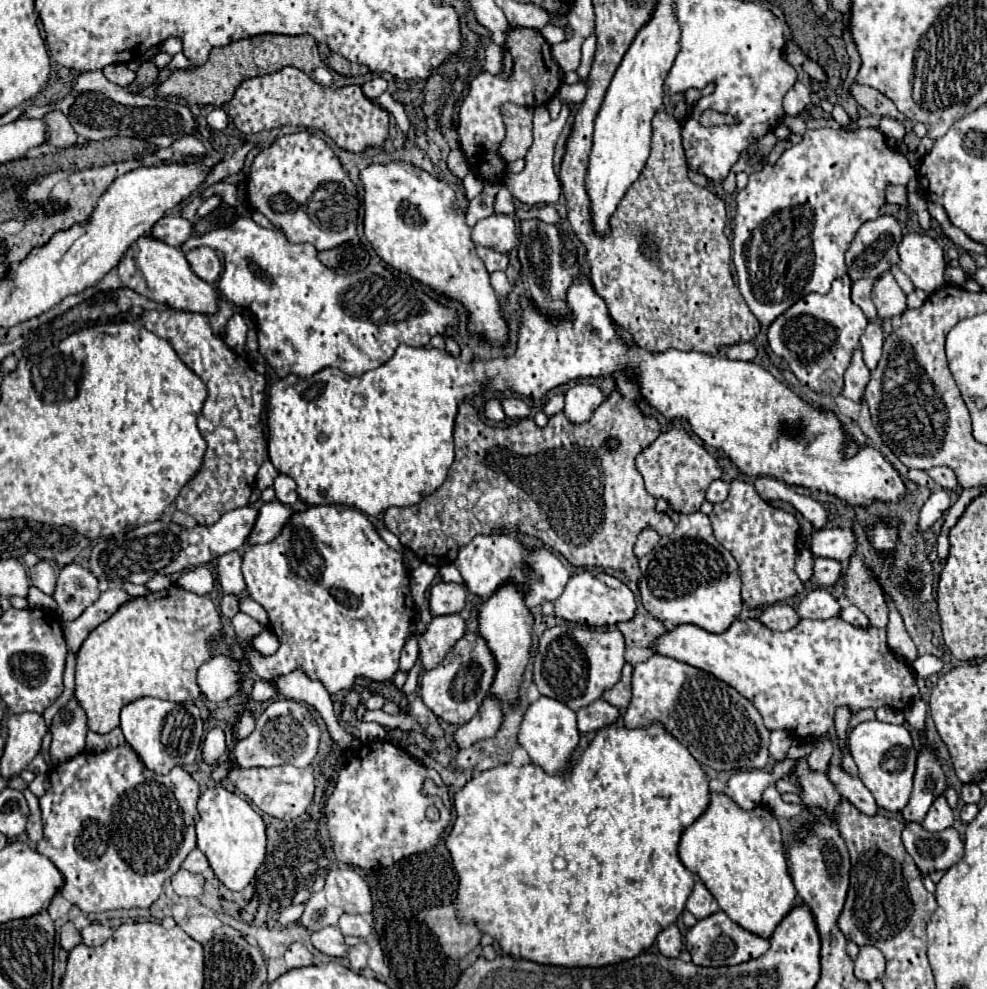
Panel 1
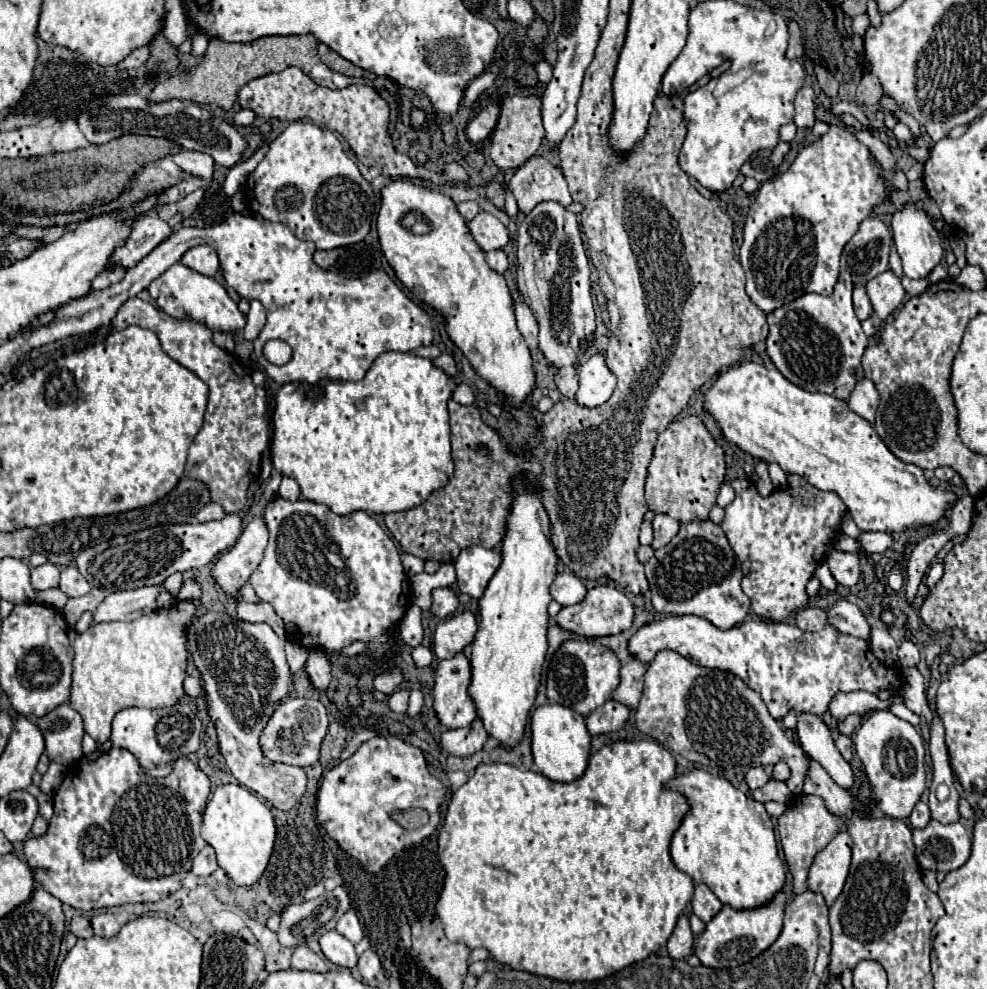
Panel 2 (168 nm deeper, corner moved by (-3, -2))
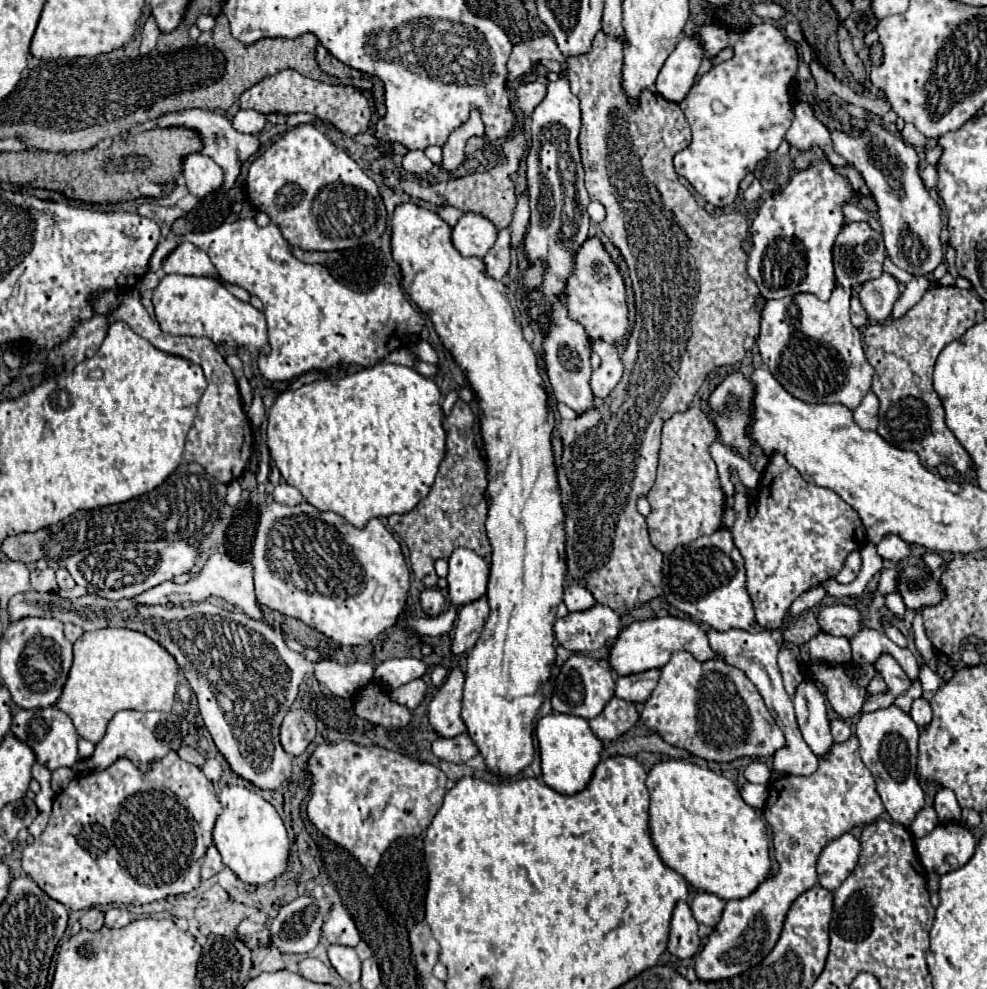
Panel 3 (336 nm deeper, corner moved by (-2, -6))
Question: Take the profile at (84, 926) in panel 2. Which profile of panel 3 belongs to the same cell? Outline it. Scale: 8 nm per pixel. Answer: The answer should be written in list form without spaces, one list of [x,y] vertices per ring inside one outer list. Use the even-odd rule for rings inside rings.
[[[91,908],[91,910],[87,910],[83,916],[81,916],[81,926],[85,928],[85,930],[99,930],[101,926],[103,926],[103,922],[105,922],[105,914],[103,914],[103,910],[101,908]]]

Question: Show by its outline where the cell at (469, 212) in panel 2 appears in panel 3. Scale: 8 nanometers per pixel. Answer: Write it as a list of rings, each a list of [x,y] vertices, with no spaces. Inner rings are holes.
[[[439,206],[439,208],[437,208],[437,214],[439,214],[449,226],[455,226],[463,212],[457,210],[457,208],[453,208],[453,206]]]

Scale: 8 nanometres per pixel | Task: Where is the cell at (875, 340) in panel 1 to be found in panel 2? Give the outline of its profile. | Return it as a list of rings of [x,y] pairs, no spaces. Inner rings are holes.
[[[886,270],[880,276],[876,276],[874,280],[870,280],[866,284],[866,290],[868,290],[868,296],[870,296],[872,306],[874,306],[874,316],[864,320],[862,328],[864,328],[868,338],[874,338],[880,332],[880,324],[894,310],[898,310],[904,304],[906,292],[900,284],[900,278],[896,278],[892,270]]]

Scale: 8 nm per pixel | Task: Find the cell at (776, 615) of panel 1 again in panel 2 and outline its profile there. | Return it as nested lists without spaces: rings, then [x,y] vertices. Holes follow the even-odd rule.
[[[802,608],[794,614],[794,626],[798,626],[804,632],[816,632],[822,630],[826,624],[826,610],[822,608]]]

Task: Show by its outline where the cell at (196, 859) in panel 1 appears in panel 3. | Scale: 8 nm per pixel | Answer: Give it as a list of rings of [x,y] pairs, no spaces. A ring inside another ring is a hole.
[[[209,846],[207,854],[205,854],[205,862],[203,862],[203,872],[201,872],[201,878],[203,878],[203,880],[207,880],[207,878],[211,878],[213,874],[221,872],[223,868],[225,868],[225,864],[223,864],[223,860],[221,860],[219,850],[217,850],[215,846]]]

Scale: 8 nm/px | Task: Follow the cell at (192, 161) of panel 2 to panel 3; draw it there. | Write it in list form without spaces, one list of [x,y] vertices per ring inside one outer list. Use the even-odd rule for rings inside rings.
[[[191,154],[185,158],[183,164],[183,176],[187,180],[187,188],[197,198],[207,196],[209,192],[215,192],[223,184],[223,172],[221,168],[203,154]]]

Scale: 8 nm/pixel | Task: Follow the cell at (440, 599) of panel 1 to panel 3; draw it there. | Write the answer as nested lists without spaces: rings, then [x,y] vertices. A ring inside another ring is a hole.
[[[425,588],[421,592],[421,608],[427,616],[437,616],[445,606],[445,598],[437,588]]]

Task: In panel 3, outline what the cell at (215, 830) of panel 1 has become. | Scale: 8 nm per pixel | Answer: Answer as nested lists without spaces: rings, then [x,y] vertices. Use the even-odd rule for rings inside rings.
[[[225,786],[219,792],[223,814],[217,818],[213,842],[231,868],[247,884],[267,884],[289,868],[289,838],[277,810],[255,790],[245,786]]]

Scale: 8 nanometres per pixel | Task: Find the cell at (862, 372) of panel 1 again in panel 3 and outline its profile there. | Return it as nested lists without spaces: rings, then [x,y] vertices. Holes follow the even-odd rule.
[[[869,392],[863,402],[859,404],[859,408],[853,412],[855,422],[863,428],[863,430],[877,430],[879,424],[879,400],[873,392]]]

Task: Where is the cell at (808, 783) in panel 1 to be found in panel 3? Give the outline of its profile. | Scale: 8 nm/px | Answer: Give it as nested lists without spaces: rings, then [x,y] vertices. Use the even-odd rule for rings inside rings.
[[[675,652],[671,660],[661,668],[659,684],[653,690],[651,698],[645,702],[641,720],[647,728],[655,730],[667,744],[685,748],[697,758],[707,762],[733,762],[745,756],[773,756],[781,744],[785,744],[783,732],[765,708],[755,684],[735,666],[725,664],[723,660],[695,660],[689,652]]]

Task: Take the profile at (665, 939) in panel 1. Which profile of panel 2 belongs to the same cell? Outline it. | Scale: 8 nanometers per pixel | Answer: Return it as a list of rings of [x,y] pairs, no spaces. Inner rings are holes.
[[[682,916],[668,940],[668,952],[674,960],[682,960],[692,954],[692,944],[694,944],[694,934],[690,930],[688,918]]]

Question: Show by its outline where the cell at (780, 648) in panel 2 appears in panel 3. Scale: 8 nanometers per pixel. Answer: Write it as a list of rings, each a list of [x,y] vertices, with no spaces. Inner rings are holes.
[[[665,616],[665,618],[643,620],[643,622],[631,622],[627,628],[623,628],[609,648],[609,664],[611,668],[615,668],[619,676],[629,676],[629,674],[651,670],[651,668],[663,668],[669,662],[671,654],[679,650],[691,652],[697,660],[717,658],[713,650],[709,648],[705,630],[701,626],[697,626],[691,620]]]

